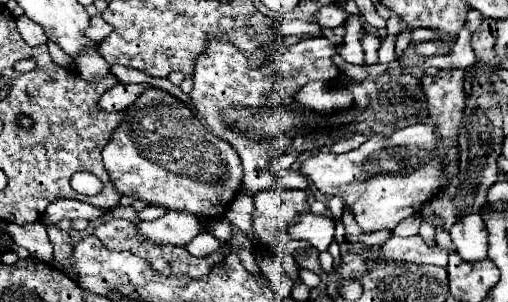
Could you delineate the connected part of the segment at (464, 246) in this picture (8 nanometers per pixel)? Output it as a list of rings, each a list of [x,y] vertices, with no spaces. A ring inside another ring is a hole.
[[[469,214],[455,222],[449,230],[457,254],[469,264],[479,264],[487,258],[487,228],[479,214]]]

